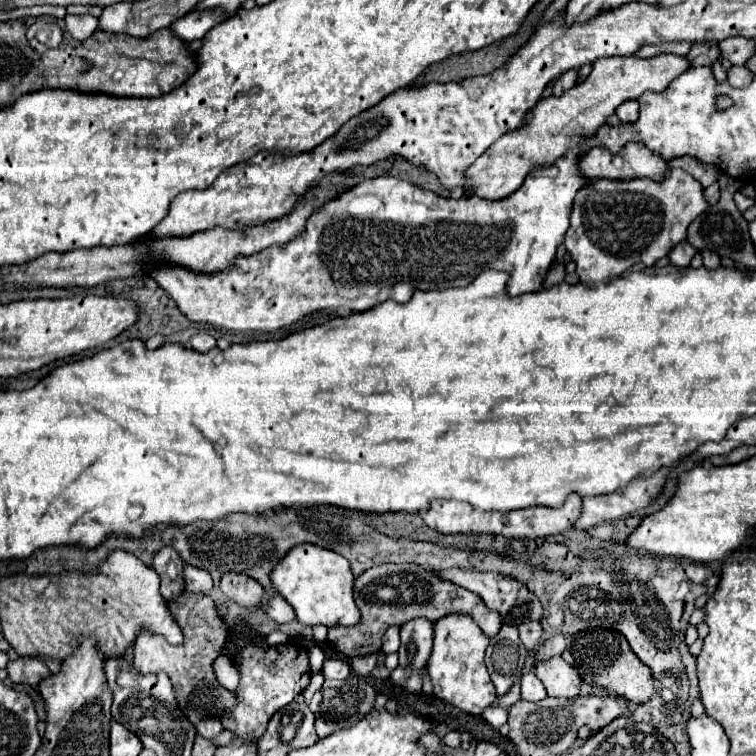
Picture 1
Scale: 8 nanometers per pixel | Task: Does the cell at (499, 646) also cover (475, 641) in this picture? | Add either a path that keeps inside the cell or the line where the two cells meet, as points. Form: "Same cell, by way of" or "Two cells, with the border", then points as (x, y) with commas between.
Two cells, with the border (489, 638), (489, 645), (485, 652), (485, 664), (488, 668), (492, 683), (494, 684), (496, 695), (499, 698)

